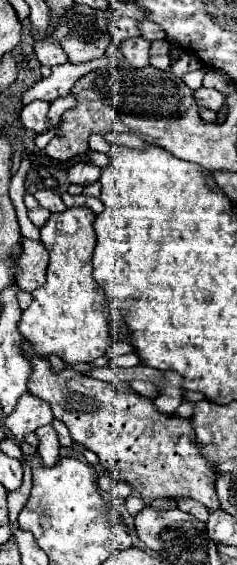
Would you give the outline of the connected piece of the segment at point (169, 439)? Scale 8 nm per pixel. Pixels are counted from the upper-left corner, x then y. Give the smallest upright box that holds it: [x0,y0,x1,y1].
[23,342,221,510]

